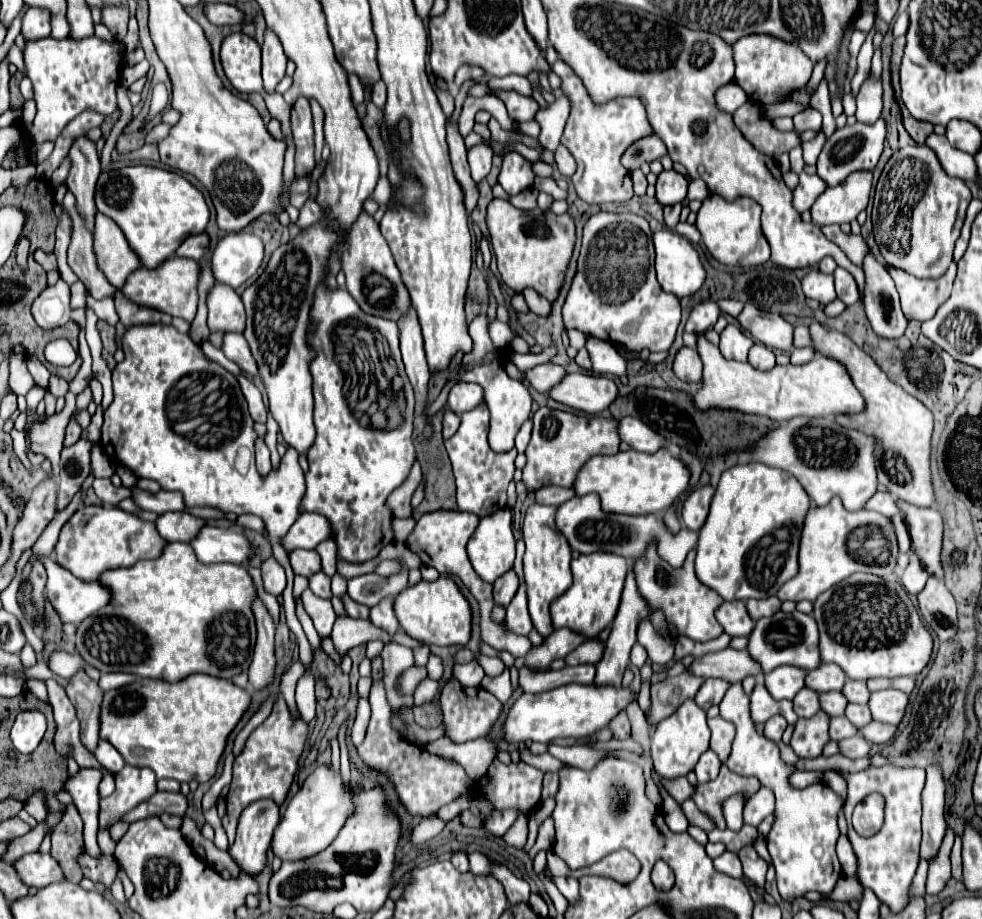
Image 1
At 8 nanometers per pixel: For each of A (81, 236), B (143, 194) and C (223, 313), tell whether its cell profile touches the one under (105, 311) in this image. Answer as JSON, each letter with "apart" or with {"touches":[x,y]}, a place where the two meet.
{"A":{"touches":[96,297]},"B":"apart","C":"apart"}

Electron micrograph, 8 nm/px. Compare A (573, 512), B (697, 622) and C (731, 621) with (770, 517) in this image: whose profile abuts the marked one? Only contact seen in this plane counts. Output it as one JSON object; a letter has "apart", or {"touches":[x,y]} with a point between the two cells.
{"A":{"touches":[697,541]},"B":{"touches":[701,581]},"C":{"touches":[735,599]}}

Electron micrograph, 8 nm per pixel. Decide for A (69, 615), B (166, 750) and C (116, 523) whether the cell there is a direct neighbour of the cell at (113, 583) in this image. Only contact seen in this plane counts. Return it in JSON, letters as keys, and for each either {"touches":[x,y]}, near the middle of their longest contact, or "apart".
{"A":{"touches":[106,605]},"B":{"touches":[185,678]},"C":{"touches":[135,562]}}

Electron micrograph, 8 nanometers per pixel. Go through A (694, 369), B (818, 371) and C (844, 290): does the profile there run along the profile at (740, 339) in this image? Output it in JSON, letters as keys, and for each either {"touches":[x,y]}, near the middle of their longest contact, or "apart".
{"A":"apart","B":{"touches":[729,359]},"C":"apart"}

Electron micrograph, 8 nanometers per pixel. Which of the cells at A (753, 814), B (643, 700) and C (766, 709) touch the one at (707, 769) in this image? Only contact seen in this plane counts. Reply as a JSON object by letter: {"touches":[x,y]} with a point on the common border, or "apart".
{"A":"apart","B":"apart","C":"apart"}

